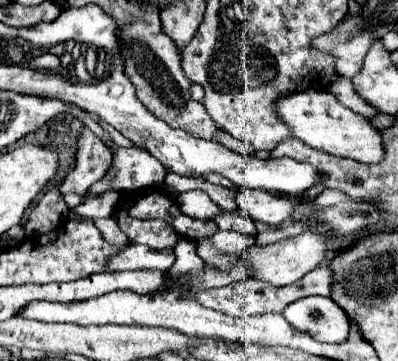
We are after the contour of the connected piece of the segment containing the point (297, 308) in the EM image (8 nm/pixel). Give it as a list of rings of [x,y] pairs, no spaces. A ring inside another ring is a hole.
[[[309,296],[307,300],[297,300],[283,310],[283,316],[293,328],[311,334],[319,342],[341,344],[349,338],[349,316],[327,296]]]

